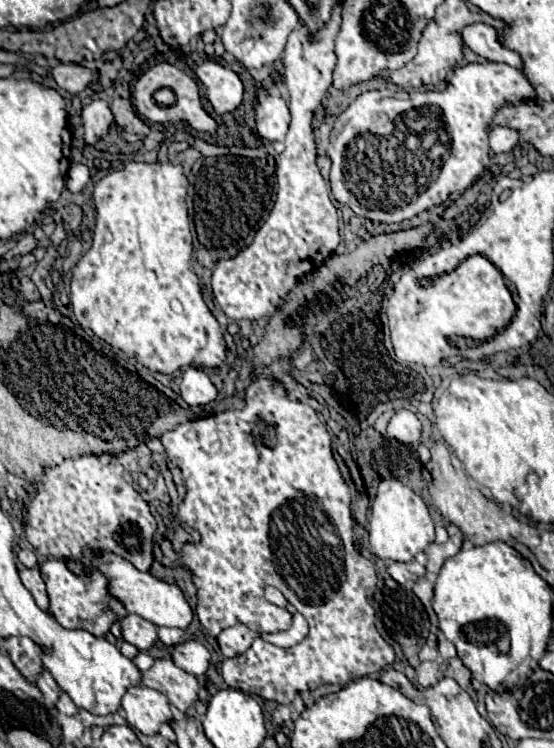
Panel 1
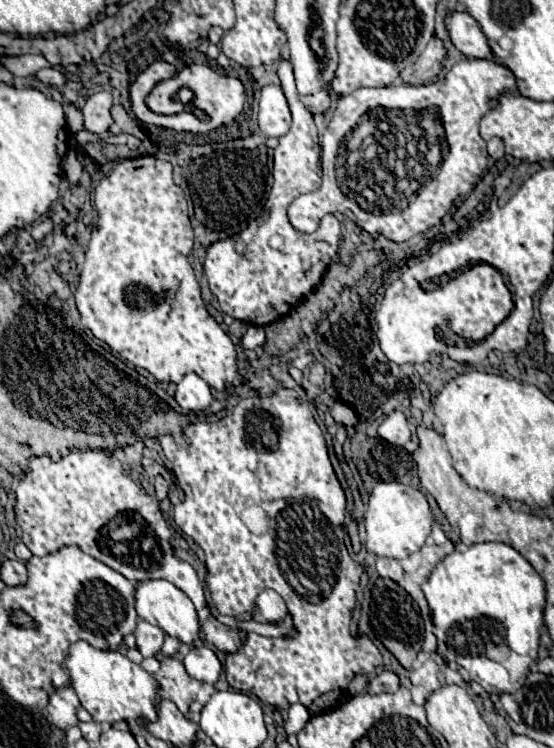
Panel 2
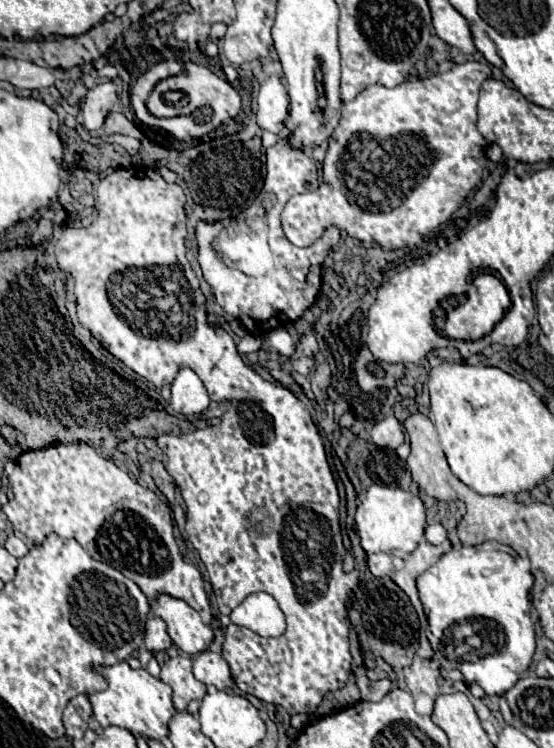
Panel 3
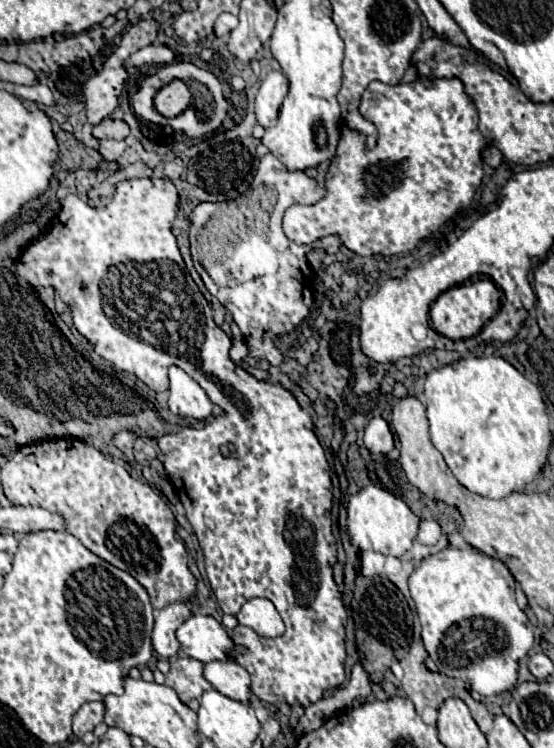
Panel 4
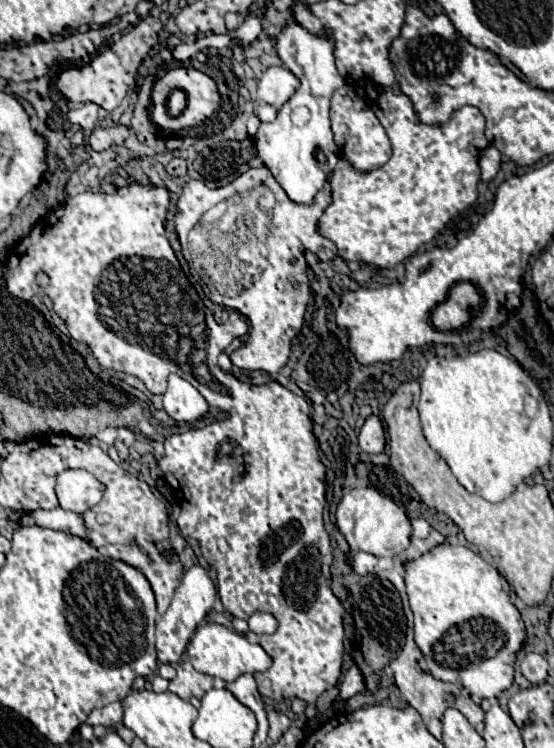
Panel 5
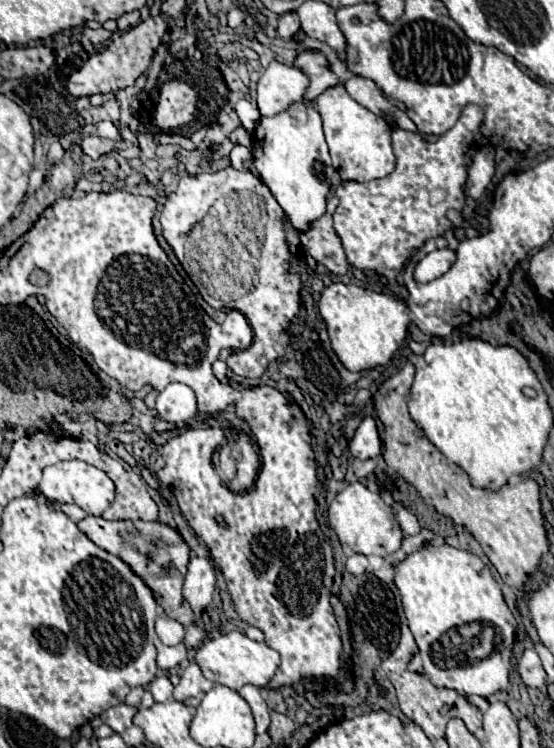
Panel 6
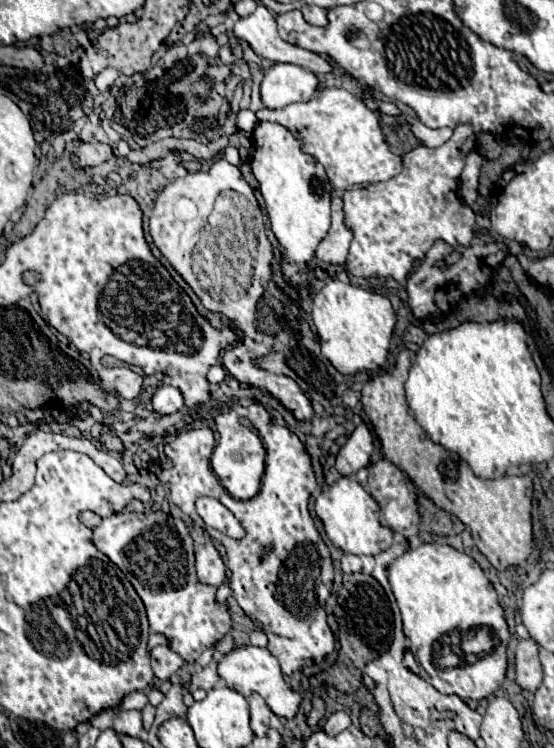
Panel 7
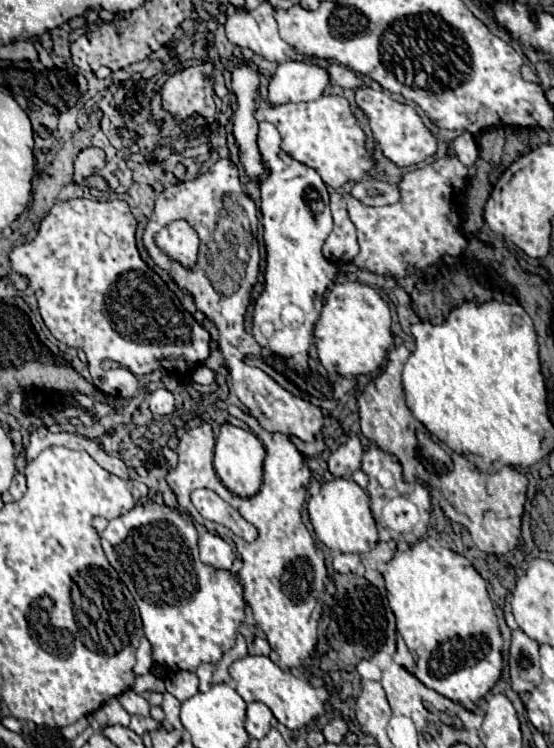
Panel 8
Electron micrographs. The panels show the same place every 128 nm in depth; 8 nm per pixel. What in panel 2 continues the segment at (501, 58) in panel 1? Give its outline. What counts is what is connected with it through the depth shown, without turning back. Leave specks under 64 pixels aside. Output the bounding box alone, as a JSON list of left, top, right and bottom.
[446,10,494,60]

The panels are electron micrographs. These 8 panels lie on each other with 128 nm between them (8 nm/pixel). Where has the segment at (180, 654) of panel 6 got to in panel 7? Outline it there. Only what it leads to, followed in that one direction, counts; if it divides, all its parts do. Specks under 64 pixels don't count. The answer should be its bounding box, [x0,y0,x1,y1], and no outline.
[152,646,184,680]

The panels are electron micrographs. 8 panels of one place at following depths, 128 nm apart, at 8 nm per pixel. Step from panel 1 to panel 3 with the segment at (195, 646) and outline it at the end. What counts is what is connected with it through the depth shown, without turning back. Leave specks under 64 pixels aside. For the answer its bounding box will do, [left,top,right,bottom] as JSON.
[192,650,234,690]

